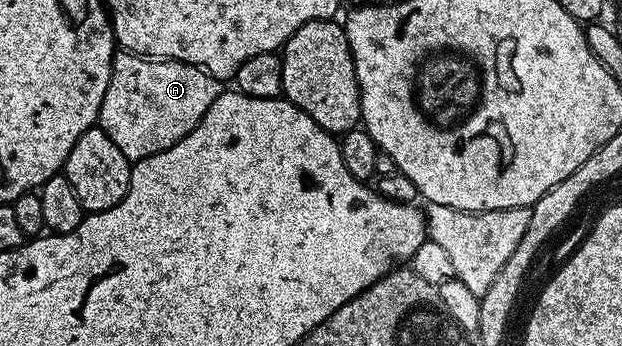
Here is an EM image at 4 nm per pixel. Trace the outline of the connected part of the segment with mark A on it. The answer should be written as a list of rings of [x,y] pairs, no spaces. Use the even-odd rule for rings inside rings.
[[[119,51],[111,64],[109,87],[101,103],[97,125],[105,131],[105,135],[109,135],[109,139],[113,139],[113,143],[117,143],[117,147],[121,147],[121,155],[125,155],[128,161],[134,163],[181,143],[181,139],[185,139],[185,135],[189,135],[189,131],[193,131],[193,127],[201,123],[205,111],[213,107],[213,99],[220,97],[223,92],[224,82],[215,80],[213,75],[195,65],[138,57],[136,53]]]

